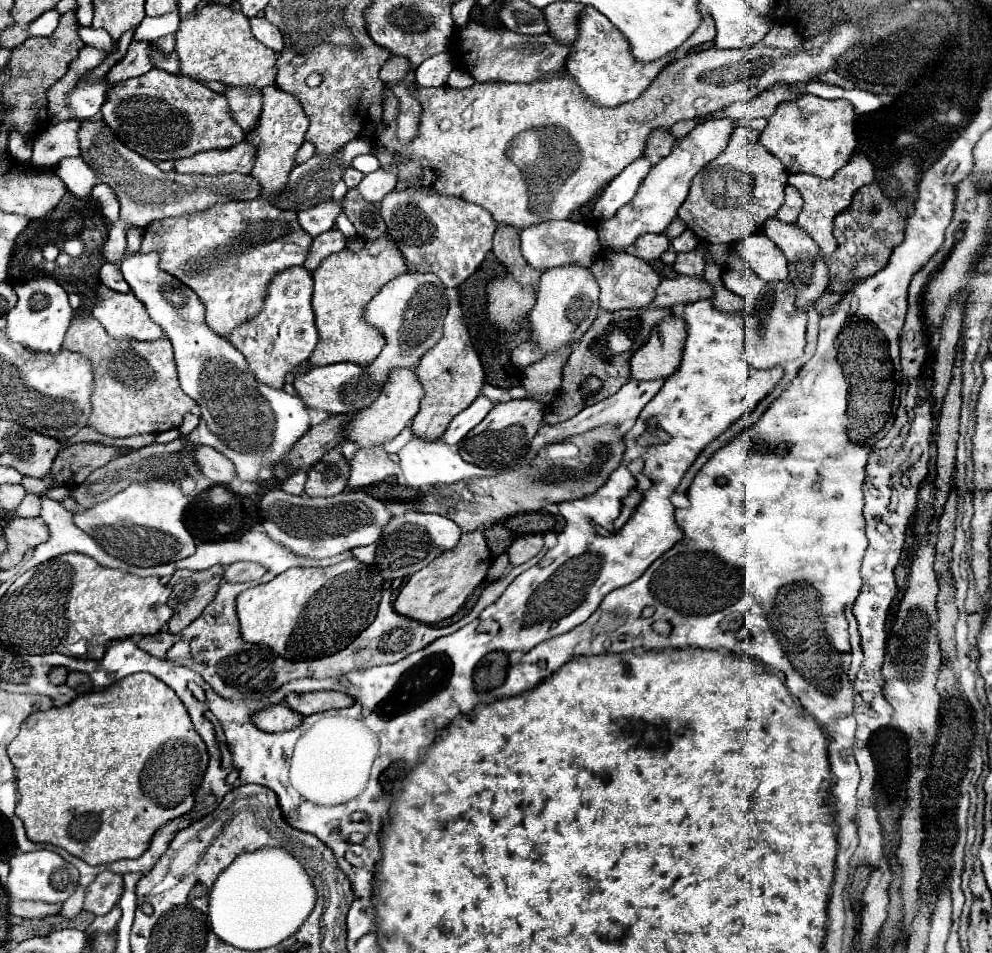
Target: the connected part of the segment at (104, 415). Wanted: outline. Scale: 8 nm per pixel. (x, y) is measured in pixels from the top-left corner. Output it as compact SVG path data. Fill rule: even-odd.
M73 319L65 335L65 349L85 355L95 373L95 391L91 397L93 413L89 425L113 439L145 433L161 433L181 427L181 419L193 413L197 403L183 393L177 379L177 363L167 337L157 341L115 341L93 319Z

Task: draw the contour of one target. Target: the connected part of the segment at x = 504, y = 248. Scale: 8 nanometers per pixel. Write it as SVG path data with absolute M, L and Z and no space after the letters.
M499 225L493 235L493 249L495 257L513 273L513 277L529 287L539 285L541 271L533 271L529 263L525 263L525 257L521 255L521 241L517 239L517 229L511 225Z

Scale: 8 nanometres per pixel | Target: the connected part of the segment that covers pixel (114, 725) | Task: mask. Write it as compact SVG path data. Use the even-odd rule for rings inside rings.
M149 673L129 675L109 685L105 691L91 691L79 695L69 705L29 715L23 721L19 735L9 743L7 753L17 769L19 801L15 813L23 821L27 837L37 843L61 847L89 865L141 857L161 825L173 817L185 815L193 807L195 791L199 789L209 763L205 741L195 731L181 699L171 687ZM65 775L117 775L113 783L113 807L101 813L73 811L75 801L69 801L63 793L67 785Z

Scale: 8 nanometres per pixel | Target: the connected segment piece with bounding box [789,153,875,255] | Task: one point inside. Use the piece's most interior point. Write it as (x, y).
(824, 198)

